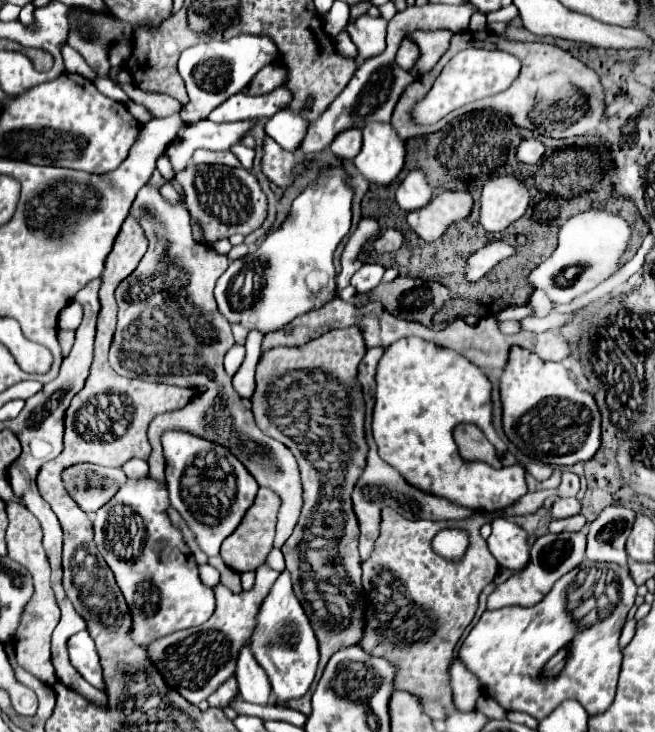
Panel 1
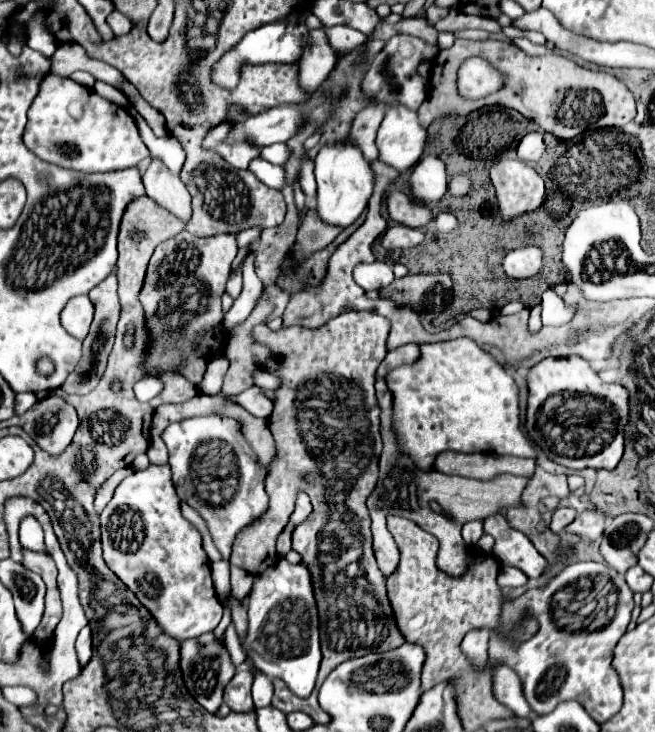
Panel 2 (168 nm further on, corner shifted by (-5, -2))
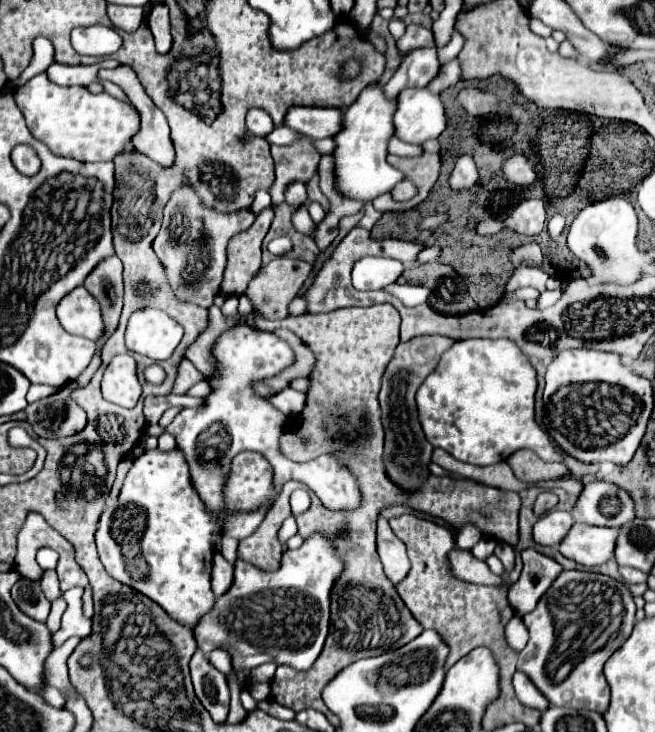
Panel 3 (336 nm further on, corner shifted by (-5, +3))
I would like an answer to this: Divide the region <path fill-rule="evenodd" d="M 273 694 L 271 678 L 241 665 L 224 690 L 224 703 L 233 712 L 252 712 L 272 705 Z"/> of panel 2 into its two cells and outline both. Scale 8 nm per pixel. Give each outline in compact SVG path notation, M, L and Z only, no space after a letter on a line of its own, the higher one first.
M241 665L240 669L233 675L224 690L224 703L233 712L245 713L255 710L252 699L252 685L255 678L255 670L251 670L246 665Z
M255 670L255 678L252 685L252 699L255 710L272 705L273 694L272 679L263 672Z

